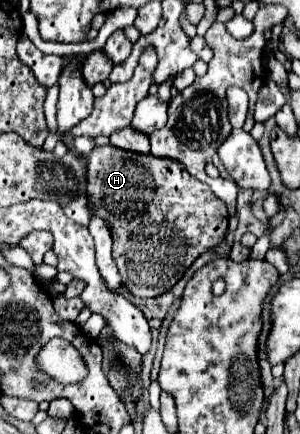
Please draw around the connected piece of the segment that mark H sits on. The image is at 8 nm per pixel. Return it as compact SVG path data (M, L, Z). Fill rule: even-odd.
M105 145L105 147L95 147L95 149L91 151L89 161L87 161L87 173L89 173L89 187L87 187L87 191L89 191L89 201L91 201L91 205L93 205L93 209L95 209L95 213L101 215L101 219L105 219L105 223L111 227L111 233L113 233L113 259L115 259L115 263L117 263L117 267L119 267L119 273L121 273L121 277L123 277L125 289L127 289L131 295L135 295L135 297L149 299L149 297L159 297L159 295L163 295L165 291L169 291L169 289L183 277L183 273L193 265L193 261L195 261L201 253L215 249L215 247L223 241L223 237L225 237L225 233L227 233L227 219L229 219L229 213L227 213L225 203L223 203L221 199L217 199L217 197L213 195L213 191L211 191L209 187L205 187L205 183L193 179L193 177L185 171L185 167L181 167L181 163L177 163L177 161L171 161L171 159L153 159L151 155L129 155L129 151L117 151L117 147L113 147L113 145Z

